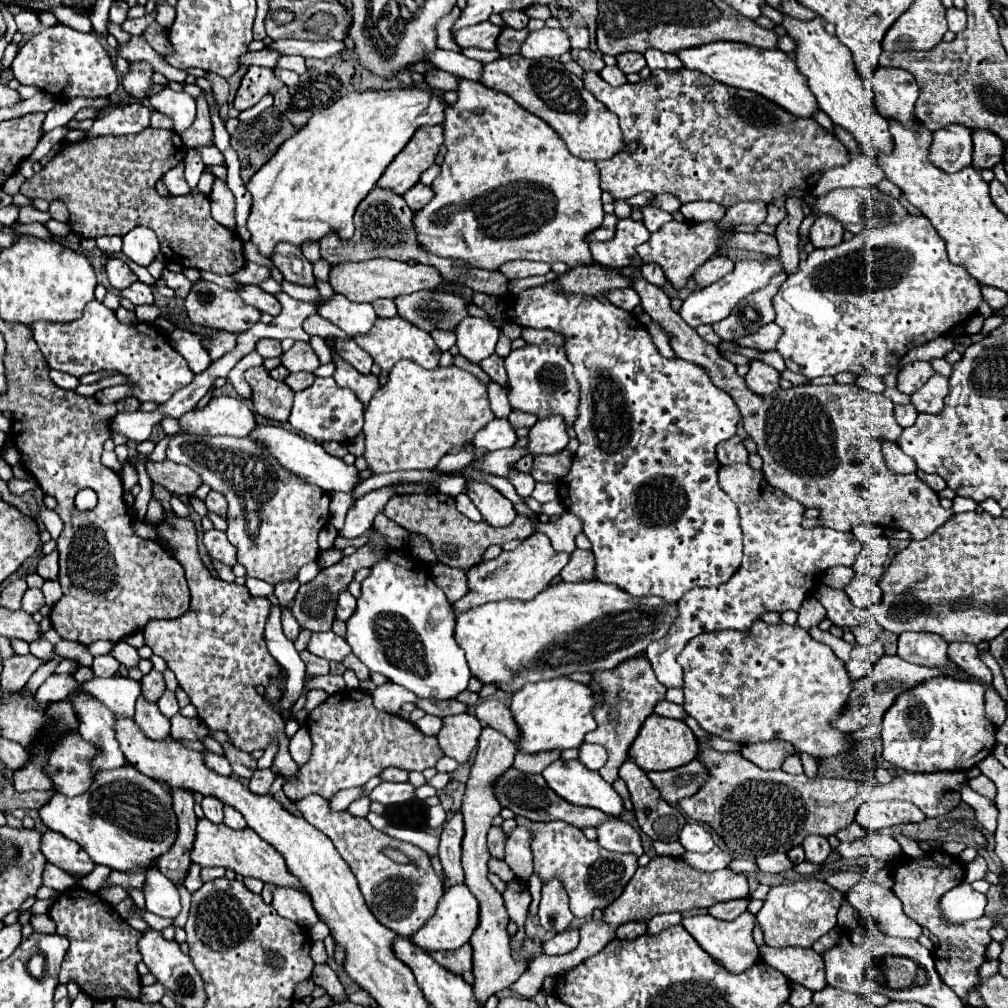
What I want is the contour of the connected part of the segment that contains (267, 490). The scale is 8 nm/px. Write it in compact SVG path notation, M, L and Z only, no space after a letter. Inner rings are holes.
M174 435L166 449L166 459L174 463L188 465L194 469L206 485L210 485L214 491L220 491L228 501L228 541L238 549L238 563L246 567L248 577L262 579L270 585L276 585L286 579L294 579L298 575L298 569L306 563L312 563L318 559L318 531L330 521L330 493L322 491L320 487L314 487L306 483L304 479L298 479L290 471L286 471L276 457L272 457L262 443L248 437L210 437L210 435ZM246 507L258 507L258 529L250 533L246 523Z

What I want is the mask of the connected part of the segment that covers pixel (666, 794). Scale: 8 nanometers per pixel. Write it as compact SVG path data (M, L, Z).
M694 759L688 765L678 767L678 769L648 773L648 779L660 791L660 797L666 803L674 805L680 799L694 795L694 791L698 791L698 787L708 779L708 771L706 767L698 765Z

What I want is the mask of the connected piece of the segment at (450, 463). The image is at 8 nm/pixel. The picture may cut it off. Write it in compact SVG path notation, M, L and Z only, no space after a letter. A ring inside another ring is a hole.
M460 449L460 451L454 453L454 455L452 455L452 453L444 455L436 469L442 469L442 471L456 471L456 469L462 469L462 467L470 465L474 459L476 459L474 453L470 453L470 451L466 451L466 449Z

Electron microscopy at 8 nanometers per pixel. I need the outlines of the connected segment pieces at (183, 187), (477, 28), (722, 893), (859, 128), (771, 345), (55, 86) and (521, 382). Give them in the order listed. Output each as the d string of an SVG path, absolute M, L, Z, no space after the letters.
M184 163L176 165L174 169L170 169L170 171L162 177L162 181L164 181L164 185L168 187L170 195L186 195L186 193L190 193L190 187L188 187L188 183L186 183L186 179L184 179Z
M484 21L472 27L462 27L454 31L454 41L458 47L476 47L476 49L494 49L494 39L498 39L498 31L502 31L498 25Z
M654 857L646 867L640 867L634 873L630 883L624 887L622 895L602 911L602 921L590 919L584 923L584 927L580 927L580 943L574 951L566 955L558 955L558 957L550 957L550 955L536 957L526 969L526 973L516 983L512 983L510 991L524 999L532 999L540 991L542 981L548 975L566 973L574 969L578 963L586 961L586 957L596 955L608 941L616 937L616 929L628 921L648 923L654 915L660 915L660 913L672 913L672 911L682 913L688 909L708 909L720 901L746 899L746 897L748 897L748 879L742 873L734 873L730 869L704 873L704 871L690 867L680 857Z
M784 17L784 29L796 39L796 63L798 69L808 77L810 89L818 99L820 109L832 119L834 125L846 129L858 143L862 153L888 153L894 149L894 141L888 129L888 121L874 111L874 93L866 89L862 77L856 73L852 53L836 37L824 31L824 21L814 19L810 23L798 23L796 19Z
M770 323L770 325L760 327L760 329L758 329L756 333L752 333L752 335L744 335L744 337L740 337L740 339L734 339L732 343L734 343L734 345L740 345L740 347L758 349L758 351L772 351L772 349L776 349L778 335L782 335L782 329L778 329L776 323Z
M68 25L48 27L30 37L12 61L14 79L22 85L36 85L56 99L64 97L108 97L118 87L118 73L96 35L80 33Z
M526 345L512 351L506 359L508 373L508 399L512 409L532 413L538 419L550 415L562 415L566 425L572 427L578 409L578 383L574 379L570 361L564 351L554 345Z

